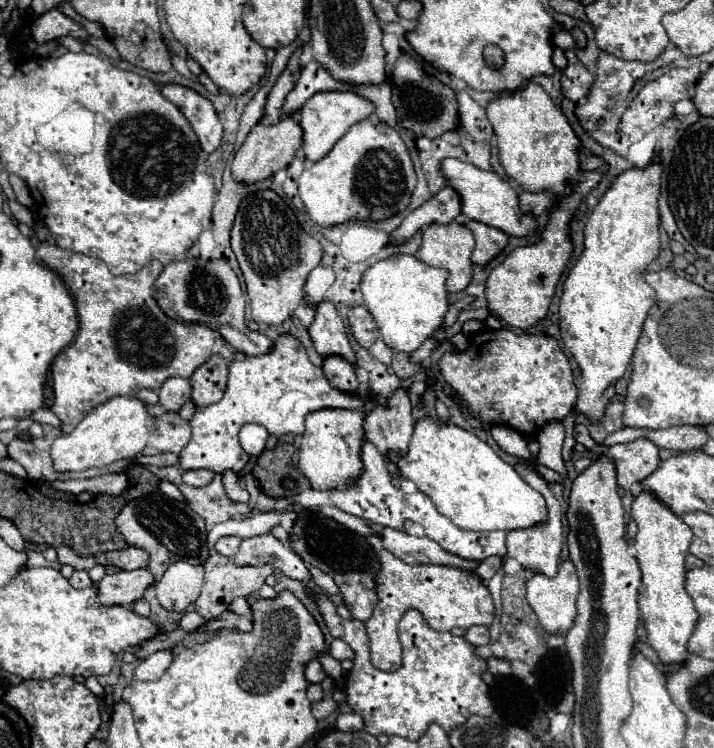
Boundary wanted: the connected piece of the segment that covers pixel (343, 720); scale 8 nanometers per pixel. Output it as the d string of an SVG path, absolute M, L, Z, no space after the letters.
M347 712L347 714L341 714L337 718L337 730L341 732L357 732L357 730L363 730L363 718L355 712Z

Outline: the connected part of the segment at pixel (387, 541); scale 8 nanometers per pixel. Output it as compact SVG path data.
M381 528L377 536L385 550L389 550L407 564L443 564L443 566L455 566L467 570L475 570L479 566L479 562L469 562L451 552L445 552L431 538L415 538L395 528Z

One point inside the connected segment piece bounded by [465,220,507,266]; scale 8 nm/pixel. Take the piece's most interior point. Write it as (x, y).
(489, 241)

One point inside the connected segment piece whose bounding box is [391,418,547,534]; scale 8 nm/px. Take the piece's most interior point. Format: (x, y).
(467, 482)

